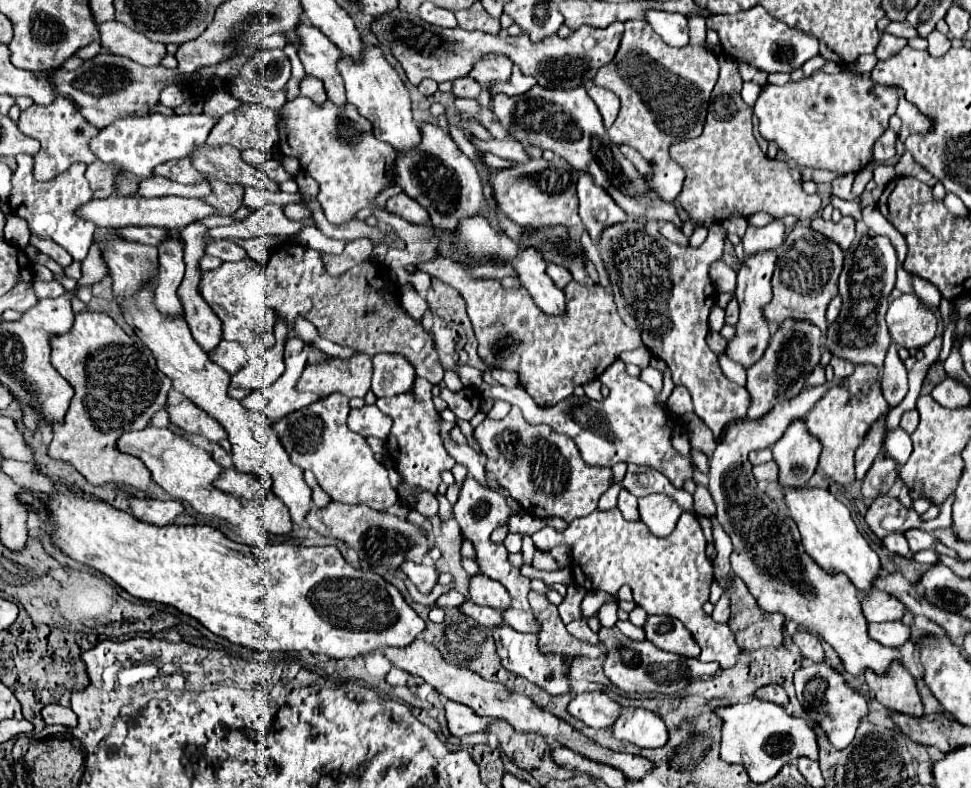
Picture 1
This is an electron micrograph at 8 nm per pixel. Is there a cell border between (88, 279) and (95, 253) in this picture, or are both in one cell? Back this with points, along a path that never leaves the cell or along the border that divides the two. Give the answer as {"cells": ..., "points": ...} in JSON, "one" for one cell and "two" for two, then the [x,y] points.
{"cells":"one","points":[[93,267]]}

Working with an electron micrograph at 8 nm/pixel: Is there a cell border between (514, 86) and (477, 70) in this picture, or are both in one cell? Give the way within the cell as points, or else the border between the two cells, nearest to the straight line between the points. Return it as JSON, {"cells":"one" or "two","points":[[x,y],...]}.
{"cells":"two","points":[[491,98],[490,95],[488,95],[488,89],[490,89],[490,87],[494,85],[494,83],[507,81],[510,78],[512,67],[514,65]]}

